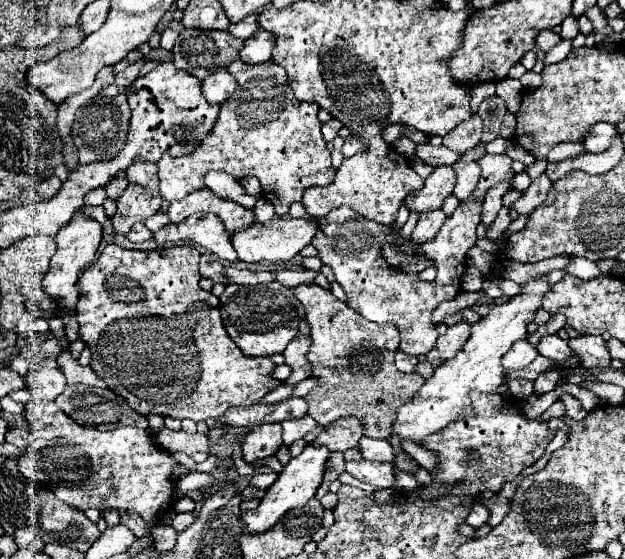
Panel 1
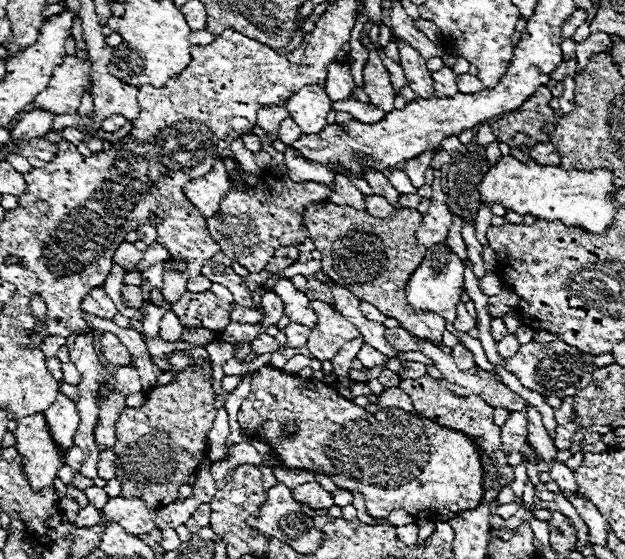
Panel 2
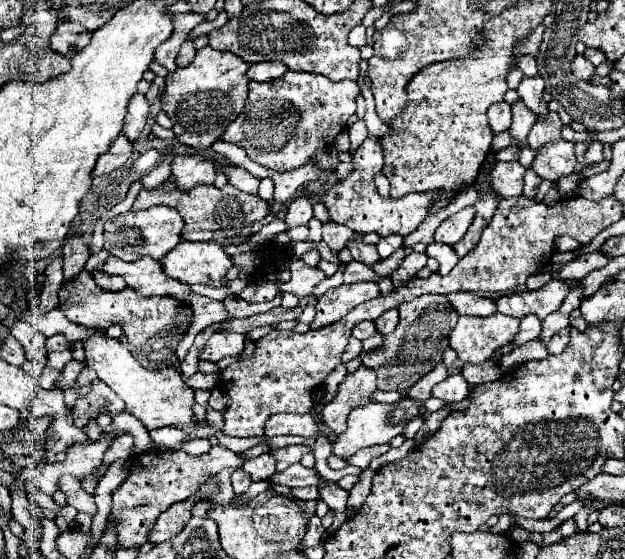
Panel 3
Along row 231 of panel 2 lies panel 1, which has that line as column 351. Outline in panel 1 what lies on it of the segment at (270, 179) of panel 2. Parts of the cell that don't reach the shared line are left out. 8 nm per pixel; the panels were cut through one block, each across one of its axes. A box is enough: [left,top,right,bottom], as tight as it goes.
[312,154,516,354]

